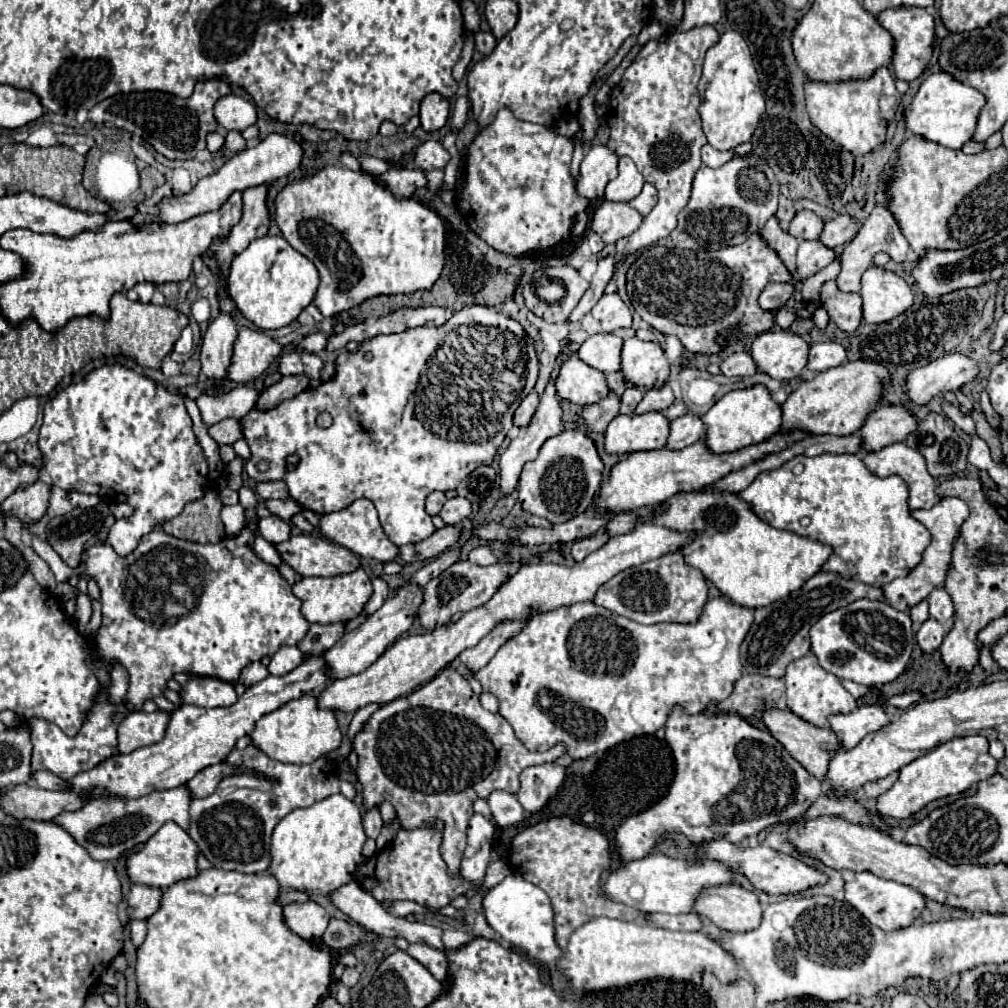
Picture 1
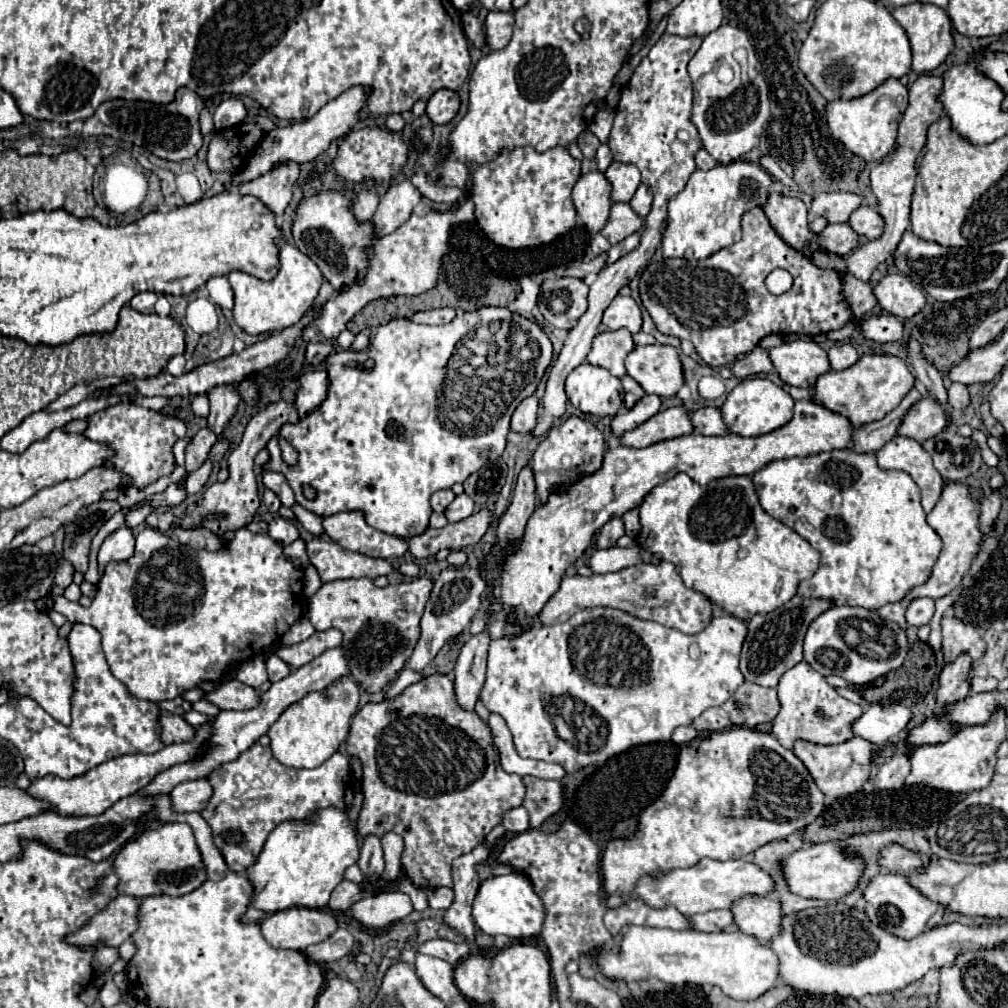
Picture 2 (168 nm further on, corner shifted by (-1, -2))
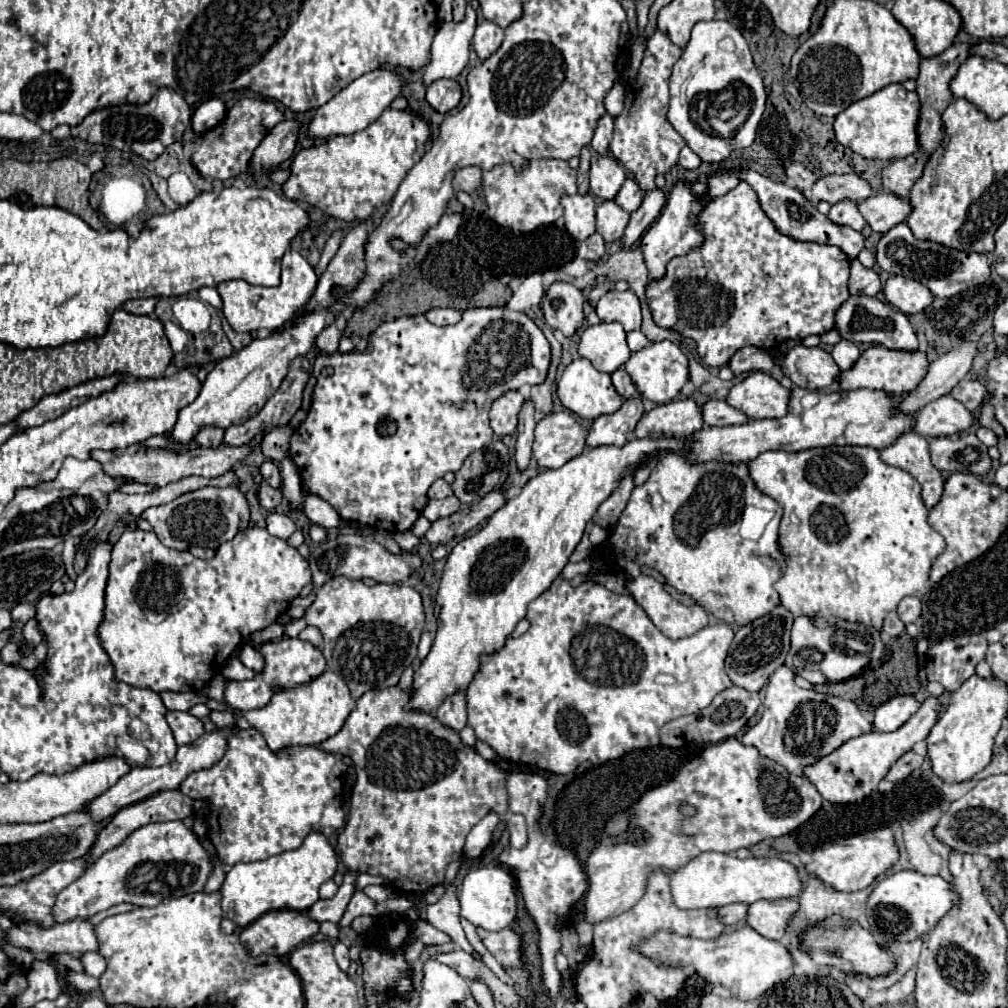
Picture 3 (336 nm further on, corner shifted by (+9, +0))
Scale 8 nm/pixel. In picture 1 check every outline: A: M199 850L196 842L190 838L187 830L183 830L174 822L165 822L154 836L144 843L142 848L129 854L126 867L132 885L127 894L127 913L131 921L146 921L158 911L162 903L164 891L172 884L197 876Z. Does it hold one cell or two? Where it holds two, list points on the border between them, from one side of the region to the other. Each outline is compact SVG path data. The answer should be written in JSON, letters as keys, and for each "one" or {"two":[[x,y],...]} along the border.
{"A":{"two":[[132,883],[146,883],[153,887],[164,889]]}}

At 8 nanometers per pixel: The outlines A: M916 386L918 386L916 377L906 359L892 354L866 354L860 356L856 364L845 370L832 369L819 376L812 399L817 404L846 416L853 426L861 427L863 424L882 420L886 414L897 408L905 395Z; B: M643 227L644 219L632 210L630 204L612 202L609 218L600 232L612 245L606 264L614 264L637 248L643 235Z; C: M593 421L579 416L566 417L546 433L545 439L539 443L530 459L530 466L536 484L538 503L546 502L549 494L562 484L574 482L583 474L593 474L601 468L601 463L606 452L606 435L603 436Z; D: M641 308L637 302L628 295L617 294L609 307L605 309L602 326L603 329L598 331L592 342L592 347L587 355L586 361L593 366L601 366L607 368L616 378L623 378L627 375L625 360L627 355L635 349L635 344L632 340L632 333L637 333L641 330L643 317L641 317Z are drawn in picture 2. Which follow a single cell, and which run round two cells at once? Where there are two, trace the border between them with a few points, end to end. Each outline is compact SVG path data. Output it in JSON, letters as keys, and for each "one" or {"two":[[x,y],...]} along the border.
{"A":"one","B":{"two":[[642,229],[634,231],[612,245]]},"C":"one","D":{"two":[[603,328],[614,330],[626,327],[632,332]]}}

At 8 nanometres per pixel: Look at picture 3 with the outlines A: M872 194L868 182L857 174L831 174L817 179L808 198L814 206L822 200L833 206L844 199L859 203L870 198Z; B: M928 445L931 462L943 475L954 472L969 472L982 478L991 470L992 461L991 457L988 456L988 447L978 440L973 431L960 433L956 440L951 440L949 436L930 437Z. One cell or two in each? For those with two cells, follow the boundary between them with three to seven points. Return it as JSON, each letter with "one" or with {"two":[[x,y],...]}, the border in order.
{"A":"one","B":"one"}

